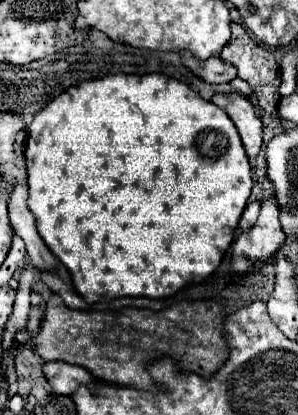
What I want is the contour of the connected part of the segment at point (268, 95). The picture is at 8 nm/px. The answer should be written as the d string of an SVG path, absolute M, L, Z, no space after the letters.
M232 24L232 38L228 40L228 44L222 48L220 52L220 60L226 62L226 64L232 64L236 66L238 70L238 78L246 80L256 98L258 98L258 104L262 110L270 112L270 114L276 114L278 110L278 102L280 102L280 84L282 84L282 78L280 78L280 66L276 64L276 58L272 52L268 52L266 48L262 48L256 40L252 40L252 36L240 26L240 24Z

